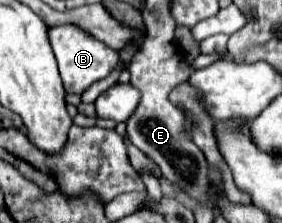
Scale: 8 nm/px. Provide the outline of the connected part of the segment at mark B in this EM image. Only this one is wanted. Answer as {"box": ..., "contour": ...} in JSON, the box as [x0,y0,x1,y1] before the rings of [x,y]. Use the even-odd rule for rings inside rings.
{"box":[49,26,125,94],"contour":[[[53,26],[53,28],[49,28],[49,42],[53,46],[53,52],[55,52],[55,58],[59,64],[63,86],[69,94],[81,94],[93,82],[109,76],[109,72],[125,68],[125,62],[117,56],[117,50],[105,46],[101,40],[93,38],[89,32],[81,30],[79,26]]]}

